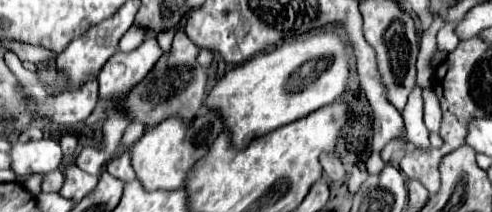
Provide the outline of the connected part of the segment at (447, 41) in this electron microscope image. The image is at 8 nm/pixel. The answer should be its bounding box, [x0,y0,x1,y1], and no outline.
[436,23,460,53]

